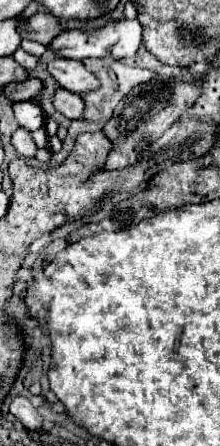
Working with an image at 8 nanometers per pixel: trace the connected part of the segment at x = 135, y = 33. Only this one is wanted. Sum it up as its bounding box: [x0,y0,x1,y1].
[52,19,142,59]

